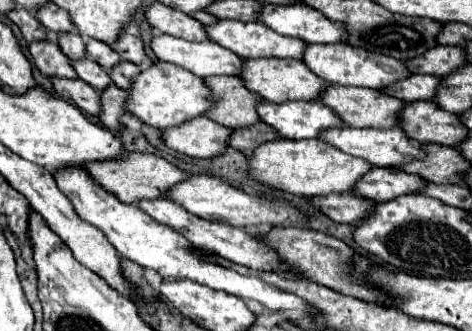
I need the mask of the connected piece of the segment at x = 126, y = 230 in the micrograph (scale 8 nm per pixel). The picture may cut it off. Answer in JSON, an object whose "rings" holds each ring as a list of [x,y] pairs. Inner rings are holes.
{"rings":[[[61,165],[53,171],[53,177],[55,177],[59,189],[63,189],[63,193],[67,193],[69,201],[75,205],[75,211],[79,213],[79,217],[83,217],[83,221],[95,225],[97,229],[103,229],[103,233],[107,233],[107,239],[111,241],[111,245],[123,257],[127,257],[143,267],[159,271],[161,277],[193,279],[211,289],[227,291],[237,297],[251,297],[251,299],[267,305],[267,309],[271,309],[271,311],[293,309],[299,313],[315,313],[315,309],[309,307],[303,299],[299,299],[291,293],[285,293],[273,285],[267,285],[267,283],[259,281],[257,277],[245,277],[231,269],[225,269],[221,265],[213,265],[213,263],[207,263],[207,261],[195,257],[191,253],[191,243],[185,237],[181,237],[177,231],[169,229],[167,225],[157,223],[147,213],[143,213],[137,205],[123,205],[123,201],[119,201],[117,197],[111,197],[111,193],[107,193],[107,189],[99,189],[99,185],[95,185],[95,181],[91,181],[91,177],[87,177],[87,173],[83,173],[83,169],[79,169],[79,165]]]}

